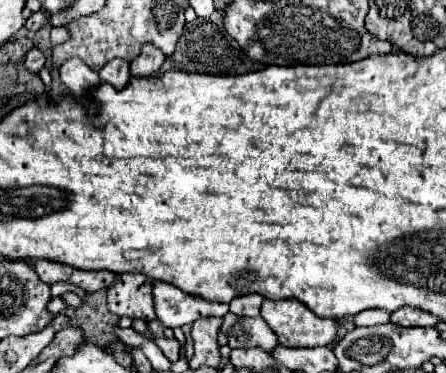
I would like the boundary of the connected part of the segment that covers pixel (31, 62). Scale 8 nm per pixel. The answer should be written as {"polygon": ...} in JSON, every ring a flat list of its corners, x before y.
{"polygon":[[32,47,32,49,28,51,28,55,26,55,26,69,32,71,32,73,38,73,38,71,44,67,44,63,46,63,44,51,38,49,38,47]]}

